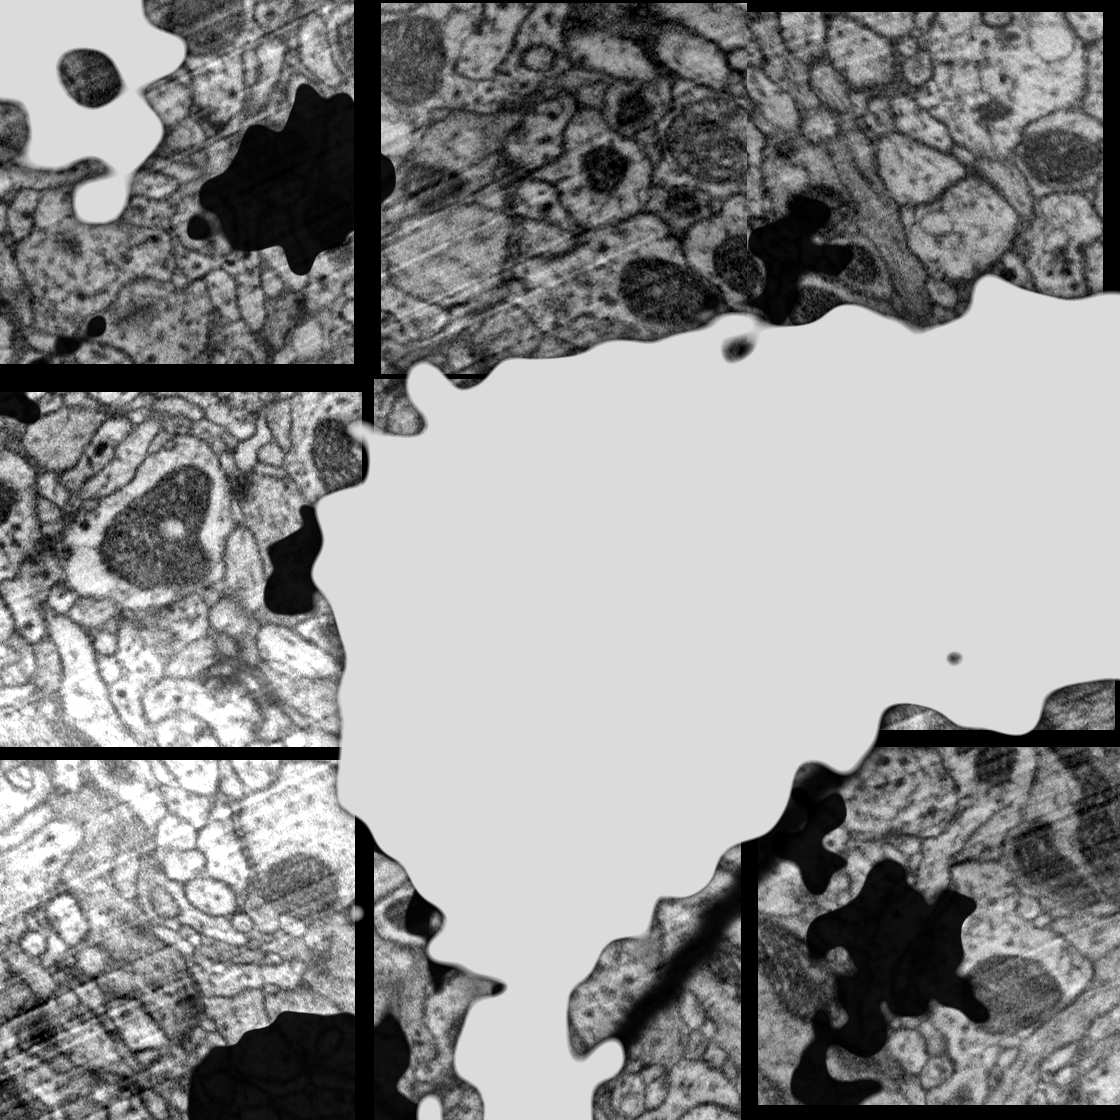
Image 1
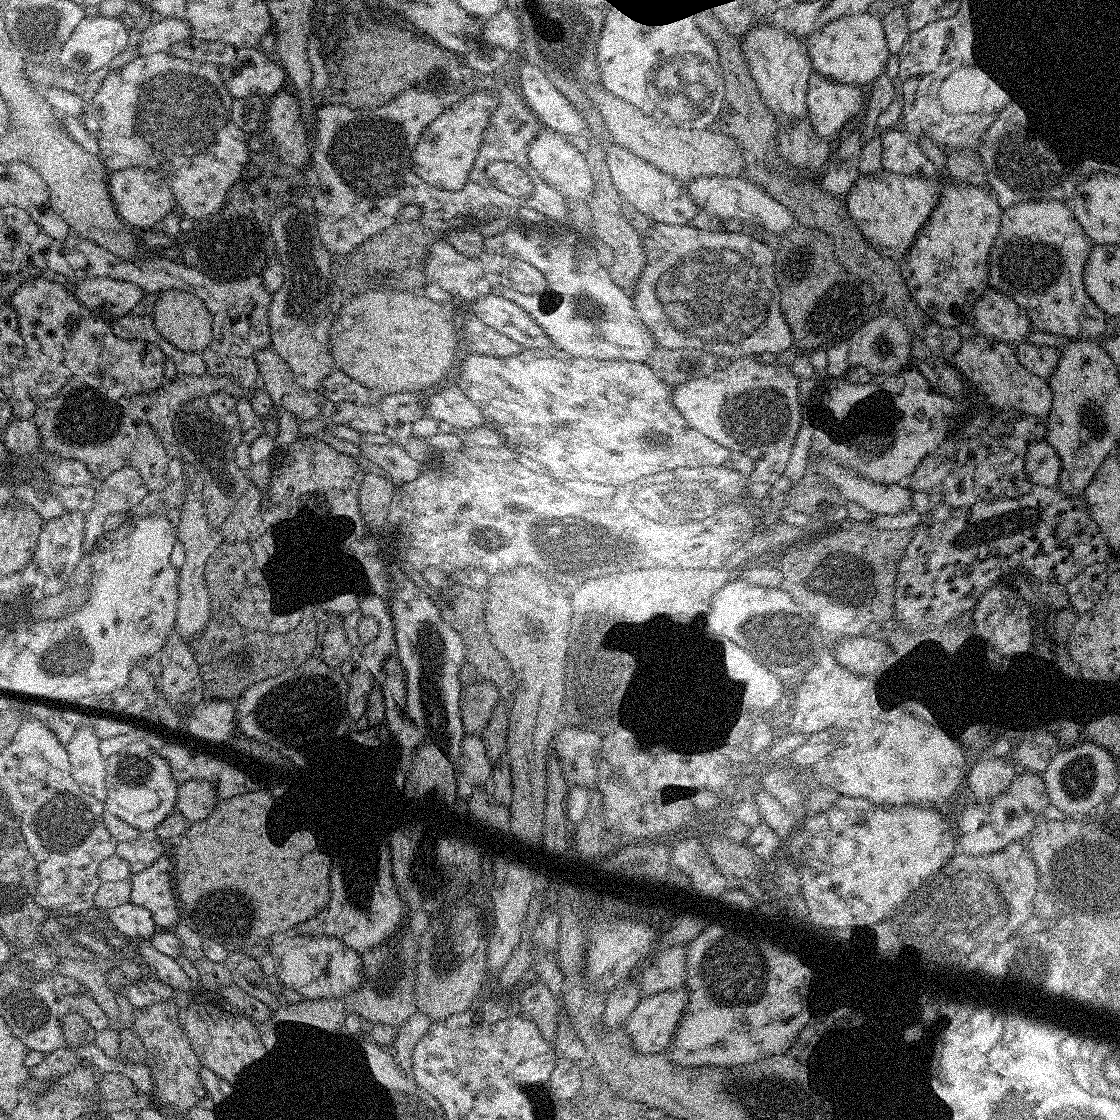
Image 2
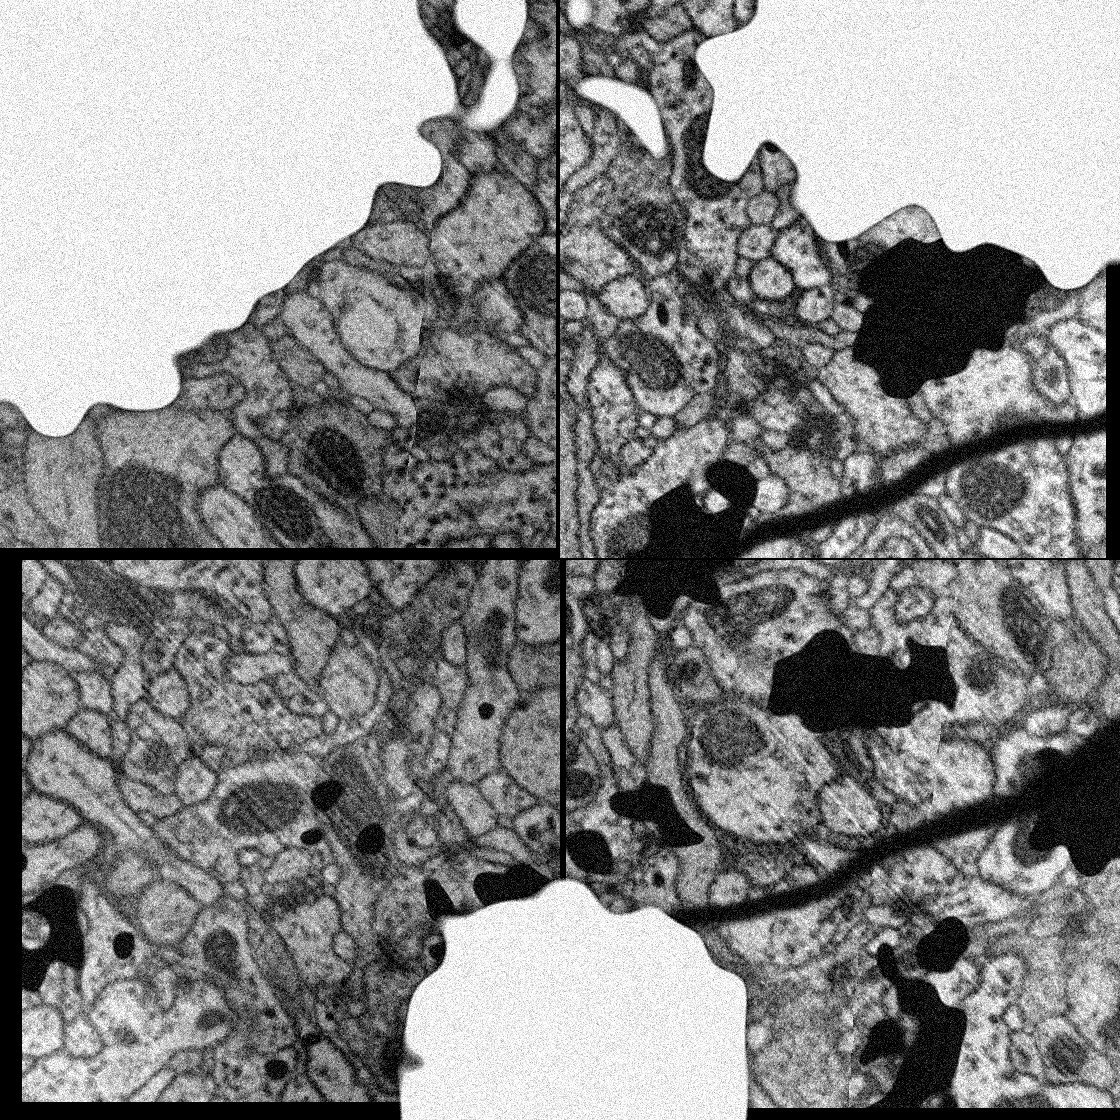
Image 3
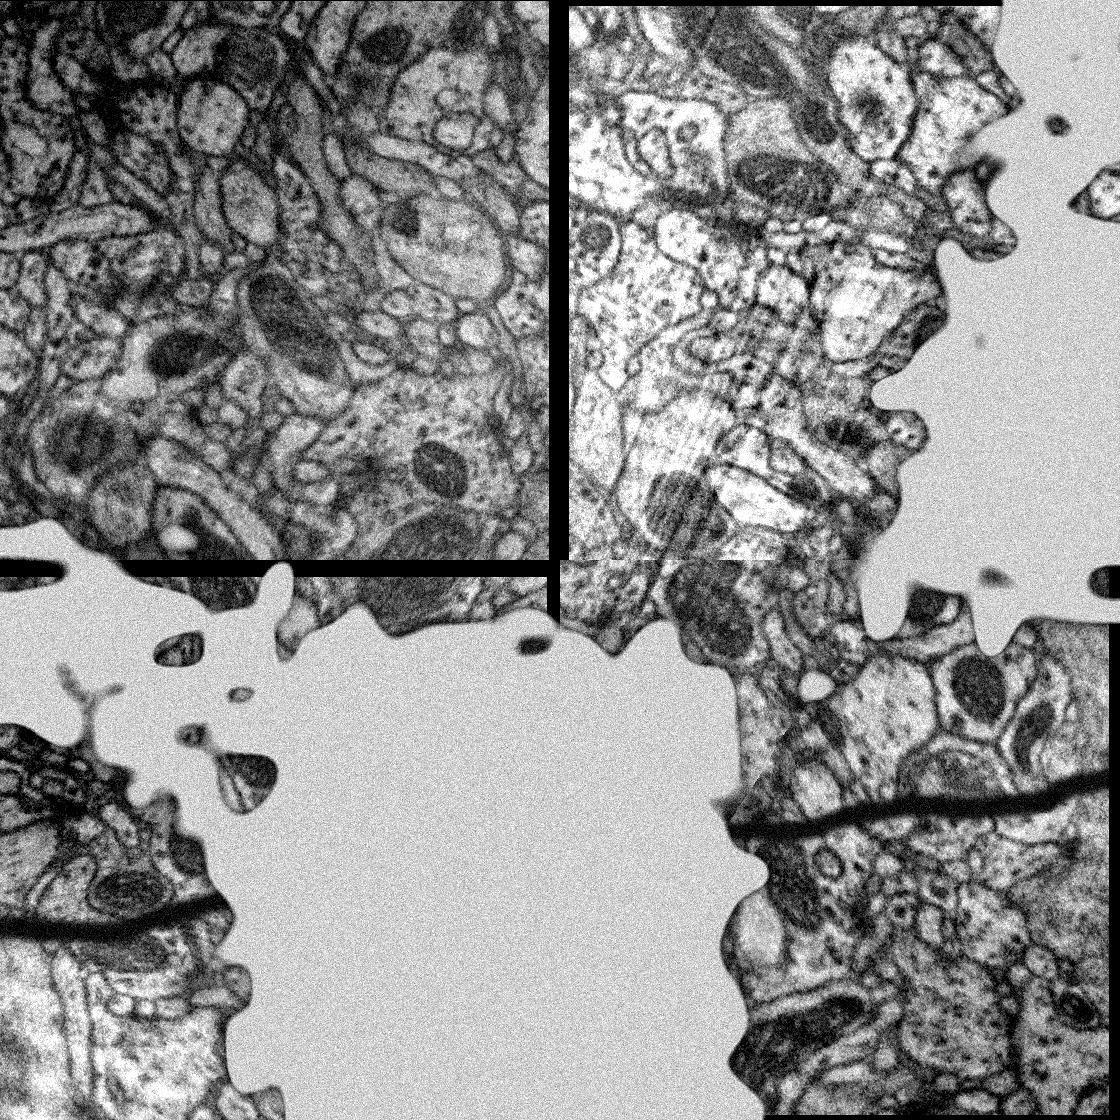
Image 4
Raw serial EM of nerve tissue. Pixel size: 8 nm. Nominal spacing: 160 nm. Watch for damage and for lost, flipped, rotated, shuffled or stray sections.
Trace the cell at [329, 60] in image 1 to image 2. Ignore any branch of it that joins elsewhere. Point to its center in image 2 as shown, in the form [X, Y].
[283, 122]

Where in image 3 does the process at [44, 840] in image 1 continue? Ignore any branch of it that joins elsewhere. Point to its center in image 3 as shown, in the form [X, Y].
[581, 251]

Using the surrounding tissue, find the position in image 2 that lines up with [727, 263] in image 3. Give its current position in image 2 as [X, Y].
[86, 912]

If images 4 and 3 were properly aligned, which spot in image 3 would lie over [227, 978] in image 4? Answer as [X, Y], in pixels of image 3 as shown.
[731, 379]

